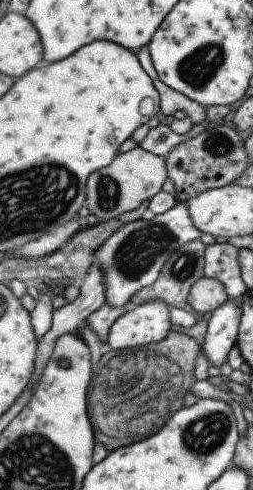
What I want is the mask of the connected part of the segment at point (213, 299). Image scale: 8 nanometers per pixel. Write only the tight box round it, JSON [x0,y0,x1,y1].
[187,275,228,313]

